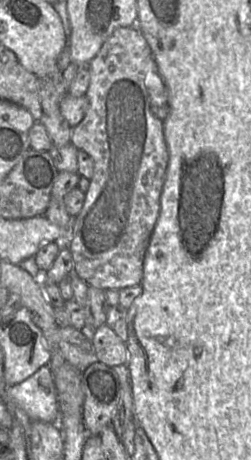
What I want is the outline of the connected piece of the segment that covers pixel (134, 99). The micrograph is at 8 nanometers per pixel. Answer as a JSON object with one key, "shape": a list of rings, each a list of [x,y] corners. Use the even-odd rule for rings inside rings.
{"shape":[[[136,26],[120,27],[103,43],[95,57],[88,63],[87,69],[90,73],[90,82],[85,96],[88,99],[88,110],[82,121],[72,128],[71,143],[77,149],[89,154],[94,162],[94,173],[90,180],[88,191],[85,194],[84,205],[73,219],[73,229],[71,237],[66,238],[62,244],[68,247],[74,261],[74,273],[78,275],[89,286],[101,290],[119,290],[126,287],[141,285],[143,277],[144,256],[149,245],[150,237],[156,224],[160,212],[160,196],[166,177],[166,170],[169,162],[169,152],[164,138],[163,121],[157,119],[151,112],[150,98],[146,88],[146,74],[148,72],[158,72],[150,46],[142,33]]]}

